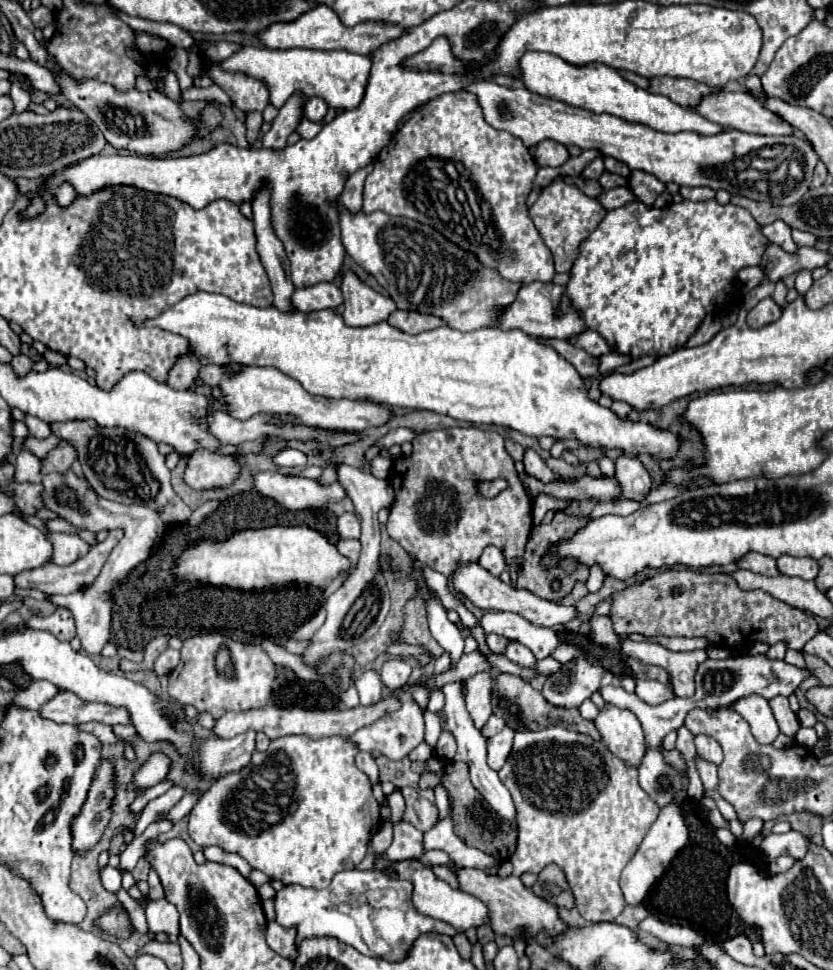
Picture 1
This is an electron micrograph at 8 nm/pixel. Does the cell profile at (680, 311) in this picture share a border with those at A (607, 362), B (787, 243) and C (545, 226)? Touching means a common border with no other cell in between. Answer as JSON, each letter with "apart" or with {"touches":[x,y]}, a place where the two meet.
{"A":{"touches":[625,354]},"B":{"touches":[763,234]},"C":{"touches":[585,240]}}

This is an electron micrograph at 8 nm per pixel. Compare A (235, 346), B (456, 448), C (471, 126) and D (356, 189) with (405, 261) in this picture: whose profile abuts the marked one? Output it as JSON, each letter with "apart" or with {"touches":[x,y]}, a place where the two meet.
{"A":{"touches":[469,330]},"B":"apart","C":{"touches":[448,240]},"D":{"touches":[347,210]}}

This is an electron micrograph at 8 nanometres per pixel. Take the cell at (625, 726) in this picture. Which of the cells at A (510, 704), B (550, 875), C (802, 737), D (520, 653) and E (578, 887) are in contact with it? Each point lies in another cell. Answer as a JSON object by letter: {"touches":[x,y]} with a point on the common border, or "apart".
{"A":{"touches":[598,730]},"B":"apart","C":"apart","D":"apart","E":{"touches":[617,756]}}

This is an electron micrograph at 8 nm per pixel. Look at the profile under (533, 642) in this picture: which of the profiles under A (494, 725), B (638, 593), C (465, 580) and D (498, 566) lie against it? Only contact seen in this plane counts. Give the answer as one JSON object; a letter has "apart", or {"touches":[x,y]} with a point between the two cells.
{"A":"apart","B":"apart","C":{"touches":[523,616]},"D":"apart"}

